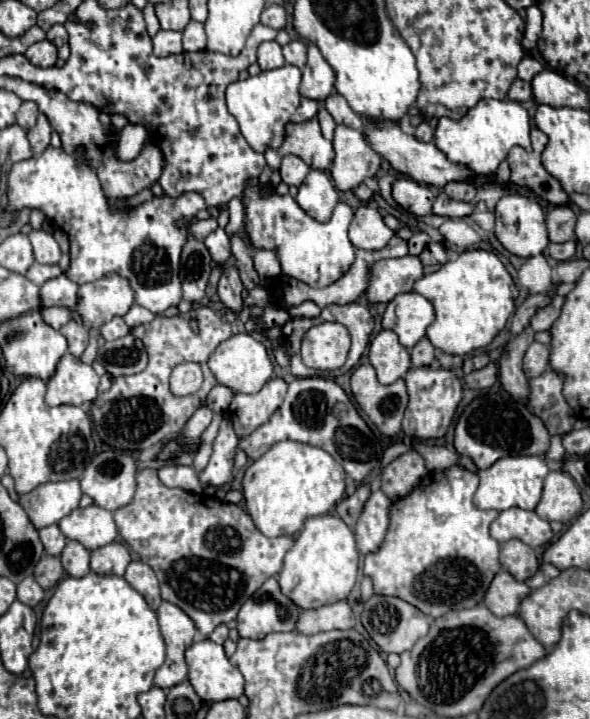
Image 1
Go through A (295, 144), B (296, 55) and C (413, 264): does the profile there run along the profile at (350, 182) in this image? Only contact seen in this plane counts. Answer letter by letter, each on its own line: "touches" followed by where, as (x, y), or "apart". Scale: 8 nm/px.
A: touches (333, 157)
B: apart
C: apart

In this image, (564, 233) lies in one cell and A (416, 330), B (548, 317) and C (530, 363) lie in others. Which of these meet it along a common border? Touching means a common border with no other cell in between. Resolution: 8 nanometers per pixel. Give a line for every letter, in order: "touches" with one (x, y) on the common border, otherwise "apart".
A: apart
B: apart
C: apart

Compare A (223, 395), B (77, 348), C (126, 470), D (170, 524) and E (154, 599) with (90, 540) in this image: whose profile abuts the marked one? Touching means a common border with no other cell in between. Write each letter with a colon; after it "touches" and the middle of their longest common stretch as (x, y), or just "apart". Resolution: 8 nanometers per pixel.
A: apart
B: apart
C: touches (101, 507)
D: touches (115, 524)
E: apart

